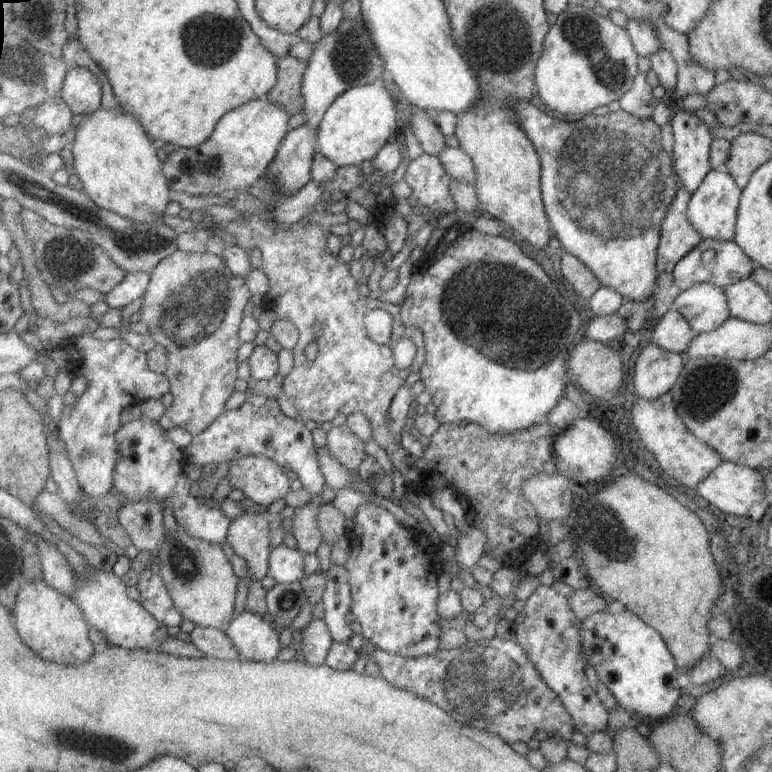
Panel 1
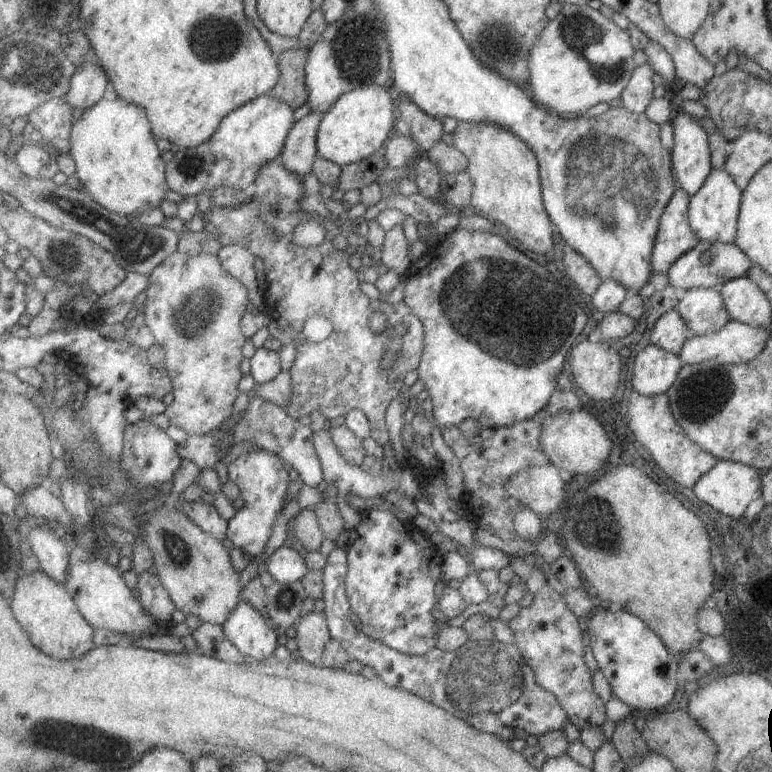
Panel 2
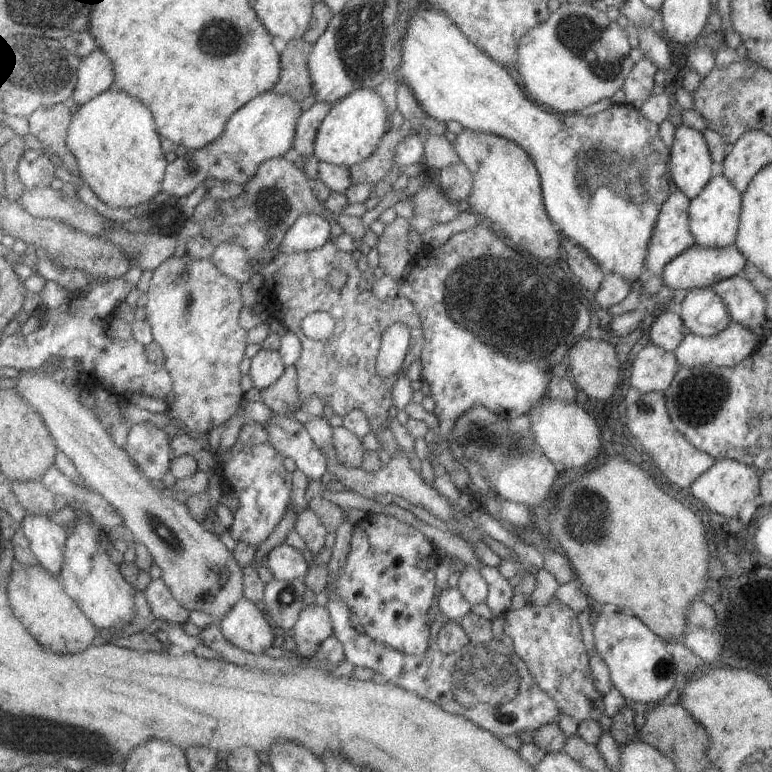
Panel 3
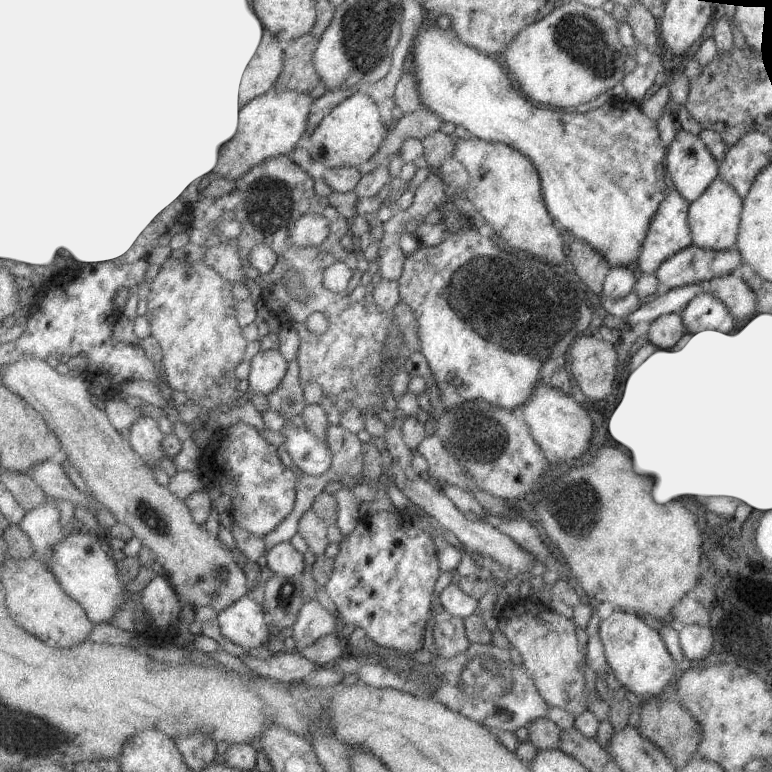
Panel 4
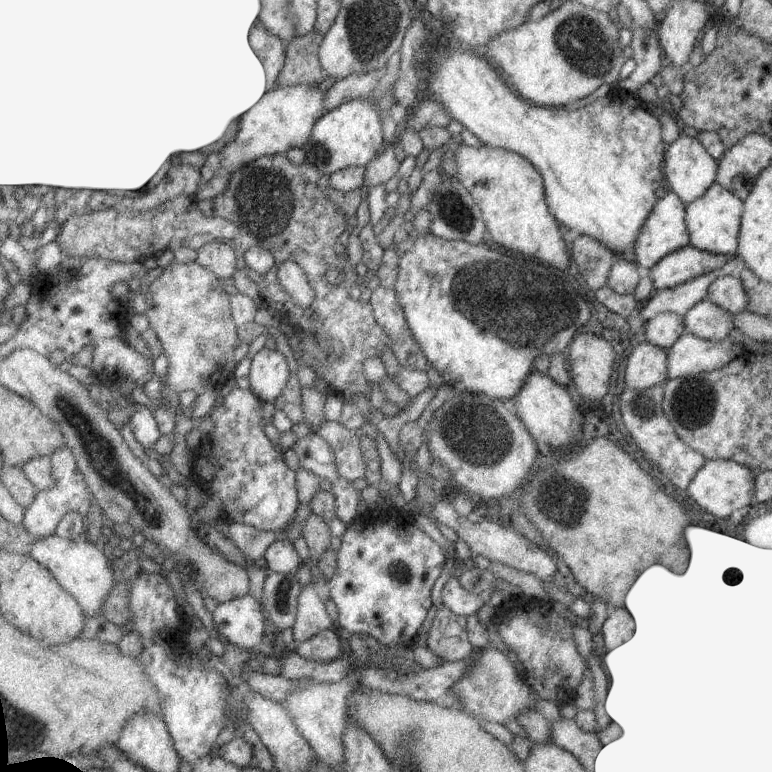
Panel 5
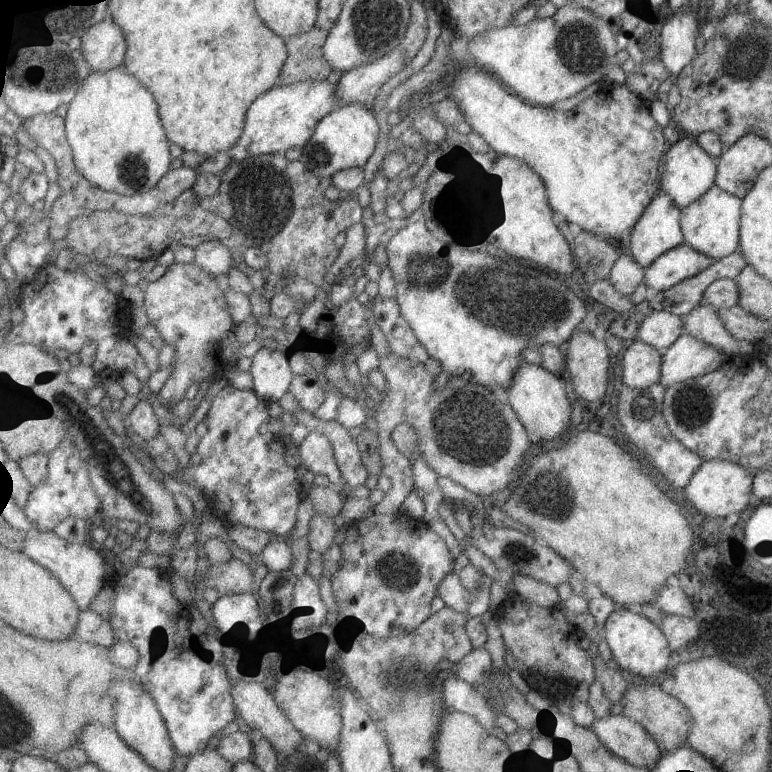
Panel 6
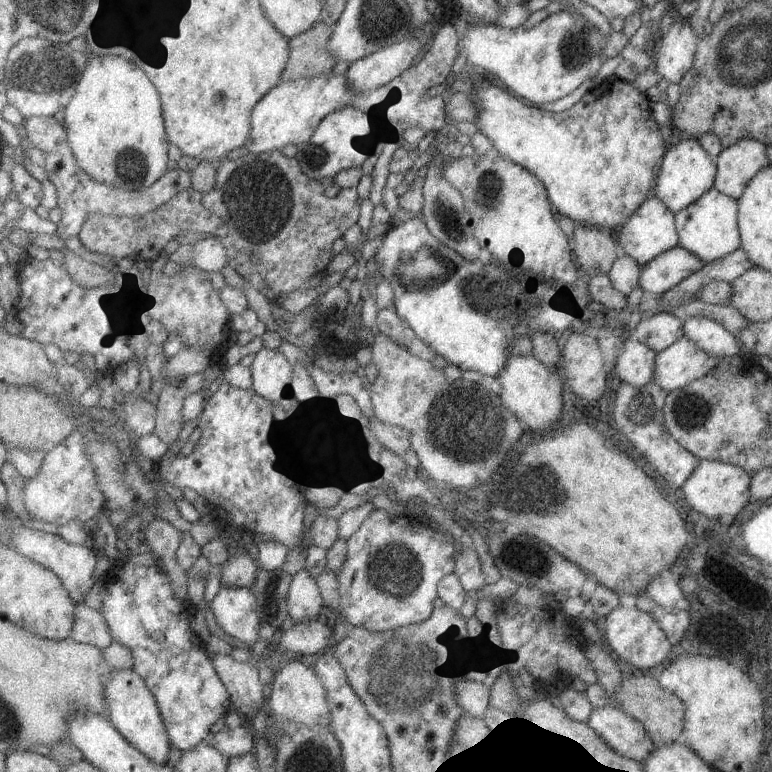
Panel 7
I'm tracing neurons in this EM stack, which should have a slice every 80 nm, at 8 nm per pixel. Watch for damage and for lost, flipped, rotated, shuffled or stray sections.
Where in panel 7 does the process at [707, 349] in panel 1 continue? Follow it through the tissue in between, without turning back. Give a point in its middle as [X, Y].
[684, 362]

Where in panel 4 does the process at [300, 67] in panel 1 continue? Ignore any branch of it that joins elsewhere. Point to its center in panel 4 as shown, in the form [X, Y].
[301, 74]

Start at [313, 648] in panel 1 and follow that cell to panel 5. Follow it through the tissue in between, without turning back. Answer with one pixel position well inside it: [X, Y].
[313, 618]

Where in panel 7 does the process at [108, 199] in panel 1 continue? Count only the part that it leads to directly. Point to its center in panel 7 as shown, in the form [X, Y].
[116, 123]

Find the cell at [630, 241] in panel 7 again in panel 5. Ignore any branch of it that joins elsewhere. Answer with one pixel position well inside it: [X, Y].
[664, 232]

